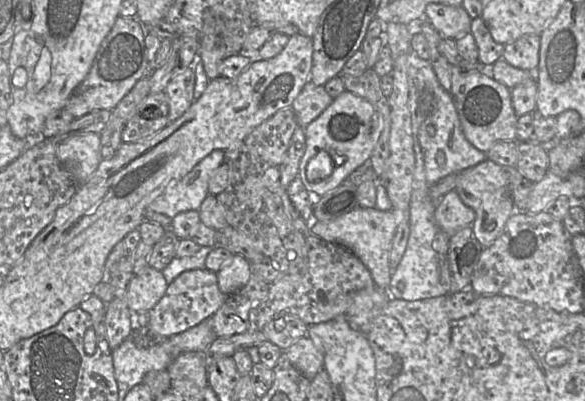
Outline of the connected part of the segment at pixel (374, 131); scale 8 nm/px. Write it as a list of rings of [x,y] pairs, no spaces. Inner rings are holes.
[[[345,90],[336,97],[314,121],[304,127],[306,150],[299,165],[298,177],[309,192],[322,196],[344,183],[349,175],[369,161],[373,149],[382,133],[382,117],[366,99]],[[319,151],[336,152],[345,156],[342,165],[334,163],[332,173],[326,178],[310,179],[309,163],[319,162]]]

